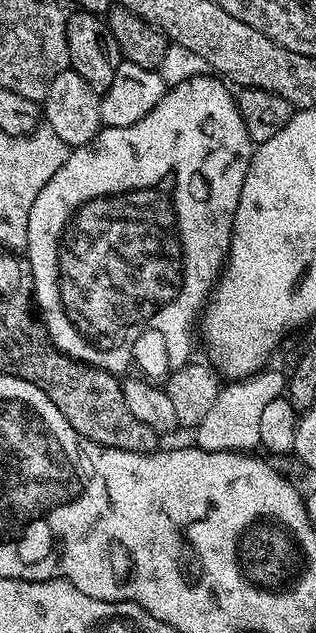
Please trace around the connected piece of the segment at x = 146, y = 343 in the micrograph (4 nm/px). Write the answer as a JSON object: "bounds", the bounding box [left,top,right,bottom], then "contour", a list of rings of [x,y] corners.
{"bounds":[24,73,254,380],"contour":[[[211,73],[199,74],[190,80],[186,80],[182,84],[171,87],[171,89],[162,96],[162,100],[158,100],[156,107],[144,116],[142,120],[138,120],[138,124],[130,124],[126,128],[104,126],[94,136],[94,140],[90,140],[84,146],[75,147],[75,149],[69,153],[72,155],[70,155],[53,174],[49,173],[47,175],[43,188],[36,192],[34,204],[30,206],[30,216],[28,217],[28,227],[26,228],[26,240],[24,241],[26,247],[26,261],[32,273],[32,292],[34,295],[34,306],[38,311],[38,317],[44,329],[48,331],[48,338],[52,341],[52,345],[55,346],[64,357],[72,358],[75,362],[84,362],[88,366],[97,366],[99,370],[106,370],[108,373],[117,376],[127,375],[128,365],[133,362],[145,375],[140,374],[148,380],[158,380],[156,378],[160,378],[160,380],[167,379],[169,374],[181,370],[182,367],[188,365],[190,359],[193,357],[192,330],[194,334],[194,323],[197,321],[198,315],[203,311],[204,303],[208,301],[212,287],[215,286],[218,279],[220,279],[220,271],[224,269],[224,263],[228,261],[228,249],[230,248],[230,240],[232,239],[234,216],[236,215],[236,209],[240,203],[242,184],[246,180],[246,172],[248,171],[248,165],[252,159],[252,151],[254,149],[252,137],[246,132],[246,124],[242,124],[242,116],[236,107],[236,99],[233,91],[230,92],[227,88],[229,89],[219,77],[213,76]]]}

